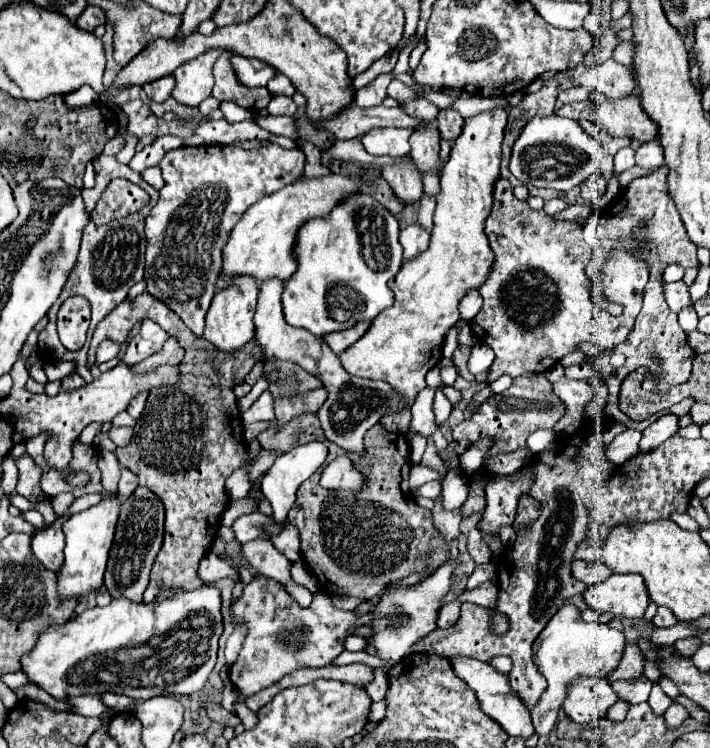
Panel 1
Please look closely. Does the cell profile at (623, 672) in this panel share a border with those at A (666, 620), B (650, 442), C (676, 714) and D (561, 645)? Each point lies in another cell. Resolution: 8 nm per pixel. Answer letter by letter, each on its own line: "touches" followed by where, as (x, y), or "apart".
A: apart
B: apart
C: apart
D: touches (619, 662)

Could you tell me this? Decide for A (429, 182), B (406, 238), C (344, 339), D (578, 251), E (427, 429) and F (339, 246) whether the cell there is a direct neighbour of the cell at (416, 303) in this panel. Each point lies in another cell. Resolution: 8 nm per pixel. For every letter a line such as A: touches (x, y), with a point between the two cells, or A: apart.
A: touches (439, 184)
B: touches (421, 252)
C: touches (357, 340)
D: touches (487, 236)
E: touches (410, 411)
F: touches (392, 292)

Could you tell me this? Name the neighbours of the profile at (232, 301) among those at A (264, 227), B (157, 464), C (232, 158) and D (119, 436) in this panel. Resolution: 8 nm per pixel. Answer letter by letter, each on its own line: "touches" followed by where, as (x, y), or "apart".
A: touches (247, 277)
B: touches (223, 351)
C: touches (206, 313)
D: apart

